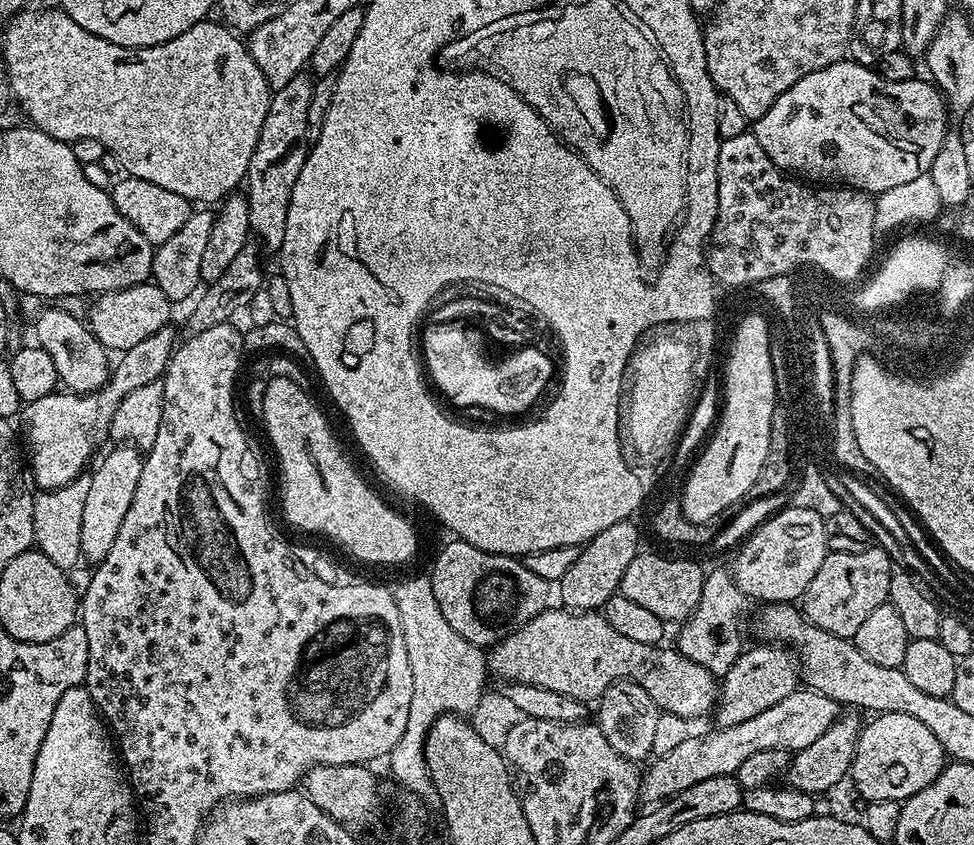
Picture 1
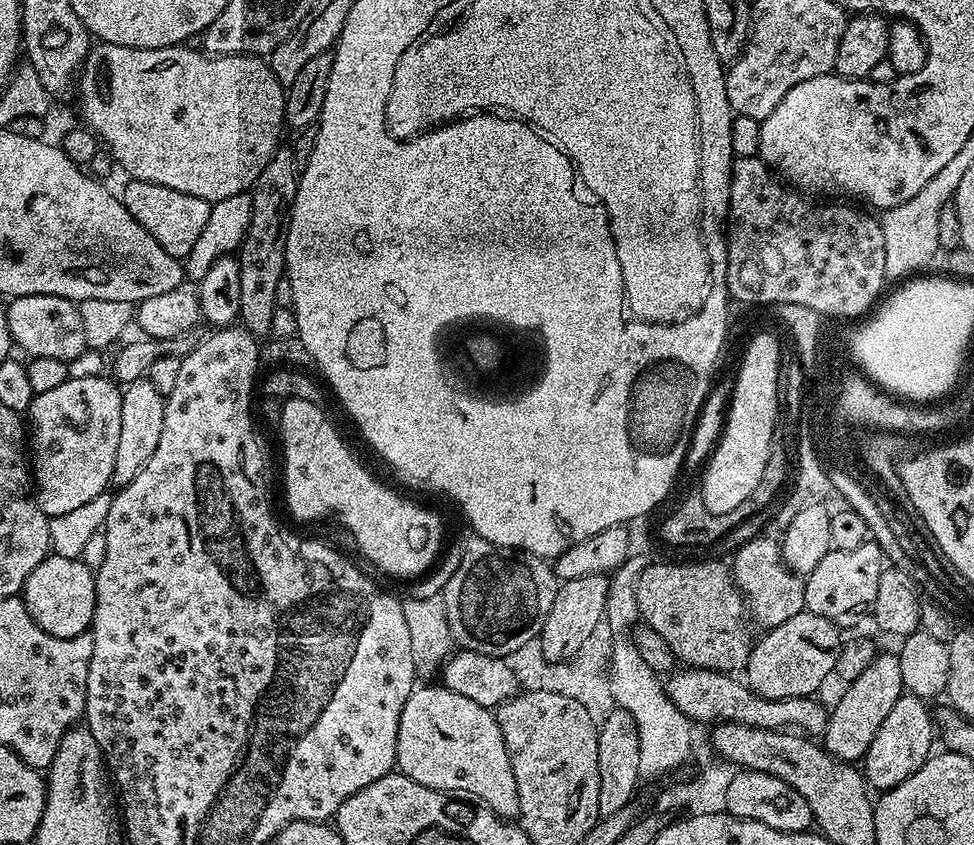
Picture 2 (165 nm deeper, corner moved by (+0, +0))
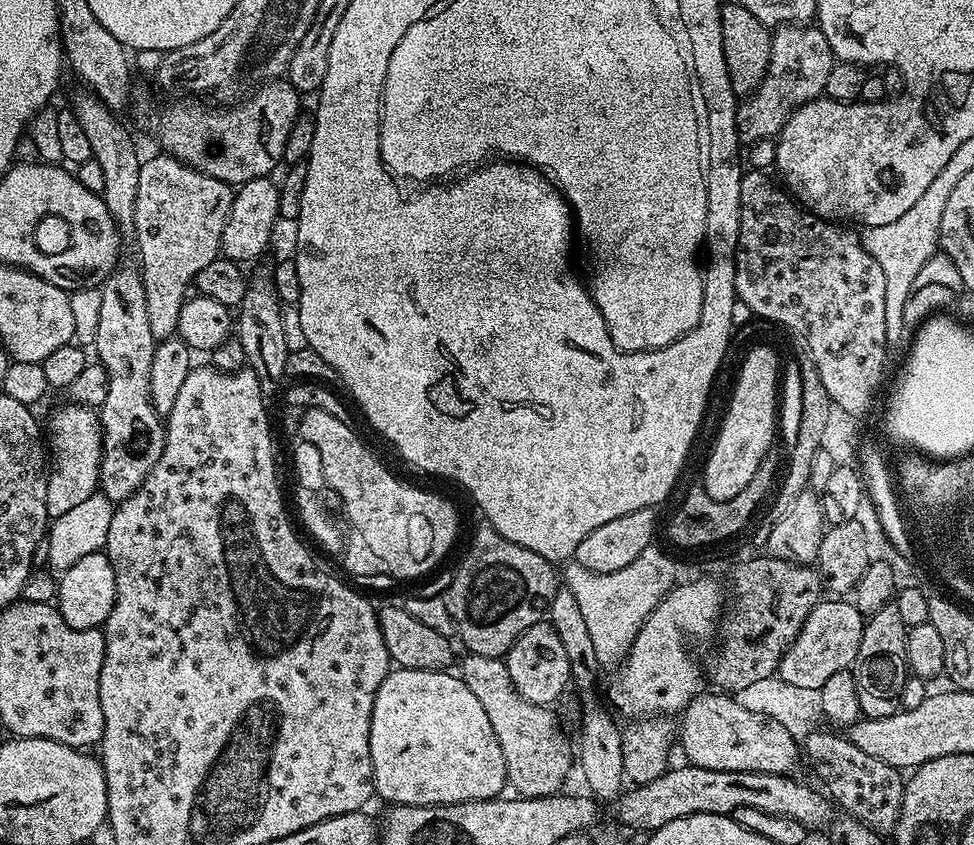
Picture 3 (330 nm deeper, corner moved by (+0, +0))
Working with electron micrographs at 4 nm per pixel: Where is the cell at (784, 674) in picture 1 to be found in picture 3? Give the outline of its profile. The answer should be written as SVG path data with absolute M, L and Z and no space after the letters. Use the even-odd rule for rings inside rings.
M824 598L816 604L814 610L810 612L798 638L786 650L786 654L780 663L778 676L793 686L802 686L819 689L826 682L826 678L831 678L833 674L849 671L856 663L858 646L864 637L864 626L866 617L864 613L856 609L856 605L848 598Z

